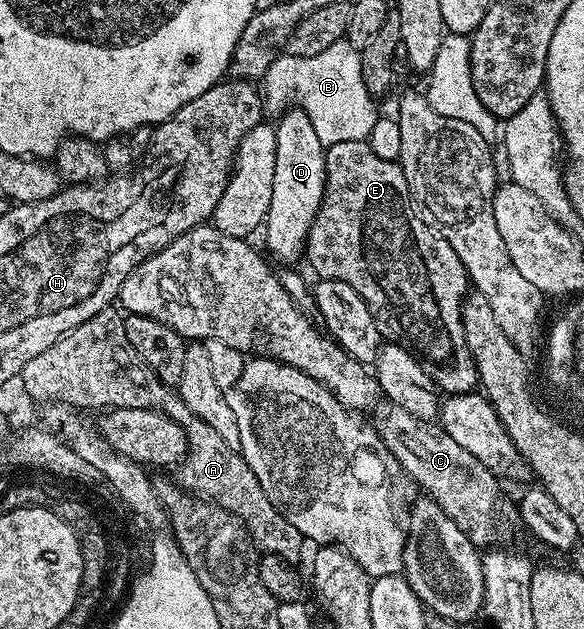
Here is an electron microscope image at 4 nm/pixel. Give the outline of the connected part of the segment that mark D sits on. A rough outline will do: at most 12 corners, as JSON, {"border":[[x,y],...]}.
{"border":[[303,109],[276,121],[264,222],[270,249],[304,253],[326,194],[326,149]]}

